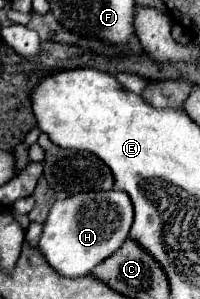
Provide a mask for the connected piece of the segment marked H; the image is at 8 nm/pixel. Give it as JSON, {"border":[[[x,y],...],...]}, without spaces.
{"border":[[[118,190],[72,194],[70,198],[58,200],[50,208],[42,228],[38,250],[52,270],[66,278],[80,278],[122,246],[122,242],[128,238],[130,226],[132,202],[128,194]]]}

